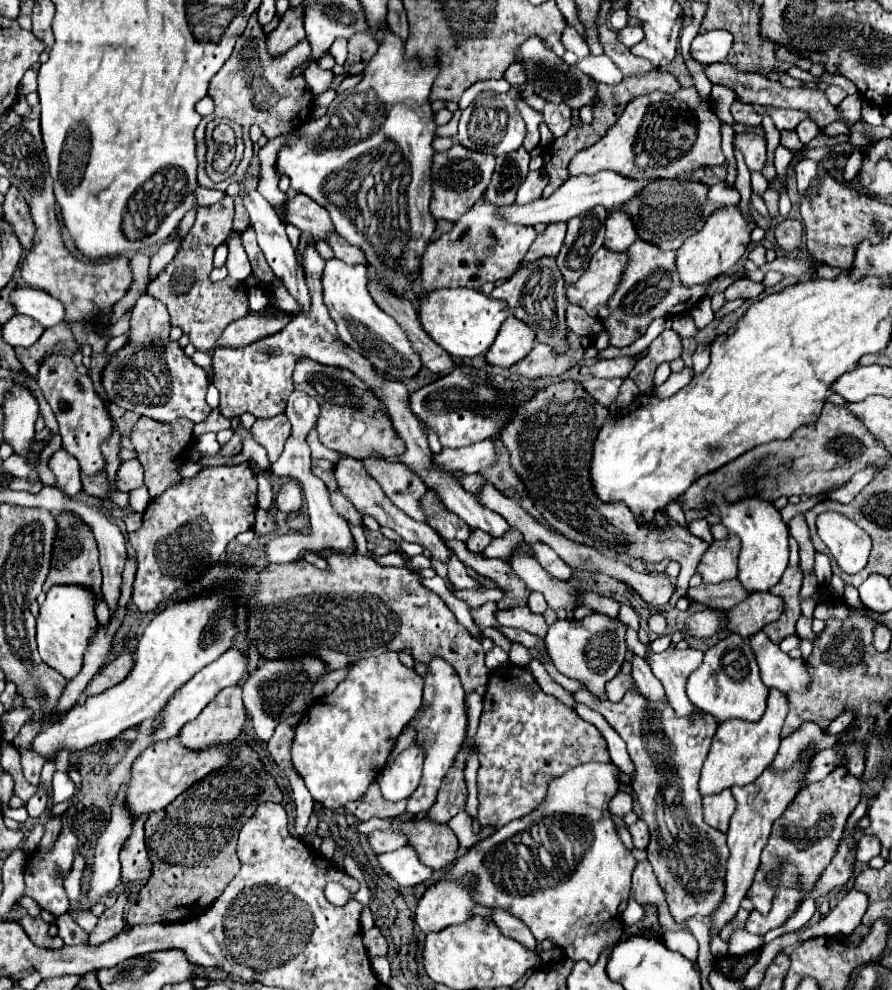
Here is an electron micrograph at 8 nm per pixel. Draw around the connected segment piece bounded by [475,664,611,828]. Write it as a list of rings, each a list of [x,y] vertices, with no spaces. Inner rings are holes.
[[[507,664],[503,668],[495,668],[487,682],[483,714],[477,728],[479,746],[479,772],[477,772],[477,790],[479,790],[479,822],[487,822],[489,826],[501,828],[503,824],[523,818],[531,814],[543,800],[549,782],[569,768],[575,768],[585,762],[611,762],[607,742],[603,734],[589,722],[585,722],[573,708],[567,708],[555,696],[549,696],[541,690],[535,676],[525,666]]]

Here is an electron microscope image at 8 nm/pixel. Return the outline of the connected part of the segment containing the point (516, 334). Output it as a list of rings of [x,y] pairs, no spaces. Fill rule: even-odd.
[[[509,316],[487,352],[487,362],[491,366],[513,366],[521,358],[525,358],[529,350],[533,350],[533,346],[535,346],[533,328]]]

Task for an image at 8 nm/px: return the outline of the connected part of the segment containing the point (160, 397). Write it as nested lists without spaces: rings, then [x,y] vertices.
[[[143,294],[131,310],[131,328],[127,344],[111,358],[101,384],[109,402],[117,402],[121,408],[131,410],[139,416],[153,418],[157,422],[173,422],[177,418],[189,418],[191,422],[203,422],[211,408],[205,402],[209,376],[197,366],[191,356],[169,338],[169,314],[165,304]]]

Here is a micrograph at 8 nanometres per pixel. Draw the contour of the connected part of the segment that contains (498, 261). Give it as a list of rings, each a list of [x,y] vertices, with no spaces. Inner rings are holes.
[[[483,198],[463,214],[451,232],[443,234],[423,256],[423,272],[421,272],[421,298],[431,294],[439,288],[481,288],[485,282],[497,282],[501,278],[511,278],[517,270],[519,262],[527,254],[533,238],[537,236],[535,228],[531,226],[511,226],[501,218],[501,208],[485,202]]]

